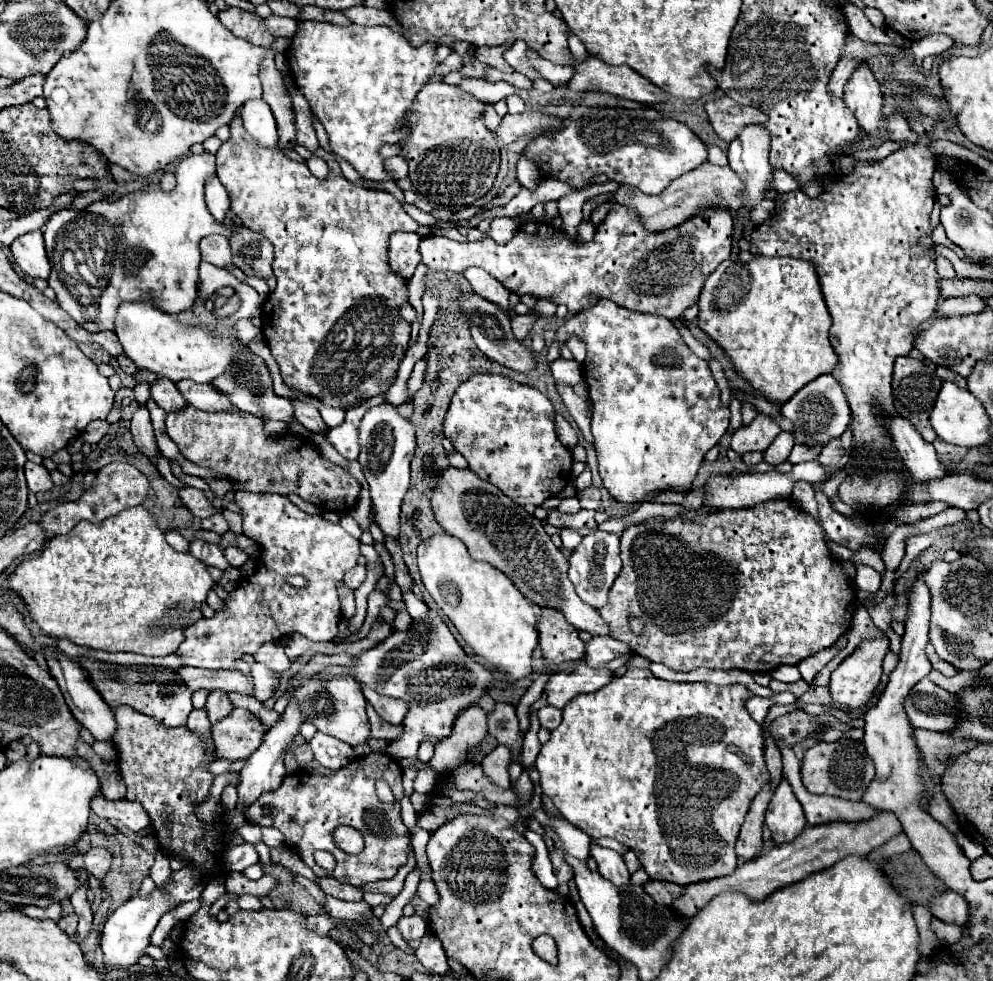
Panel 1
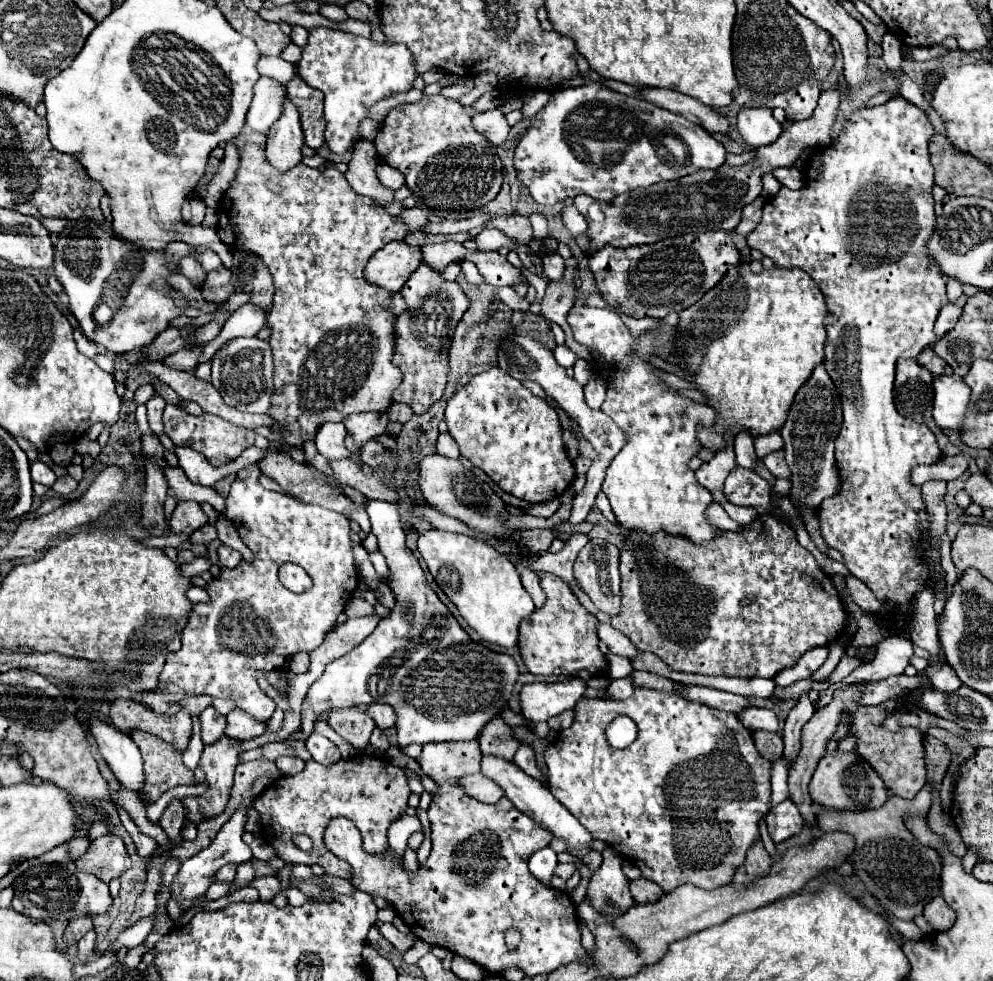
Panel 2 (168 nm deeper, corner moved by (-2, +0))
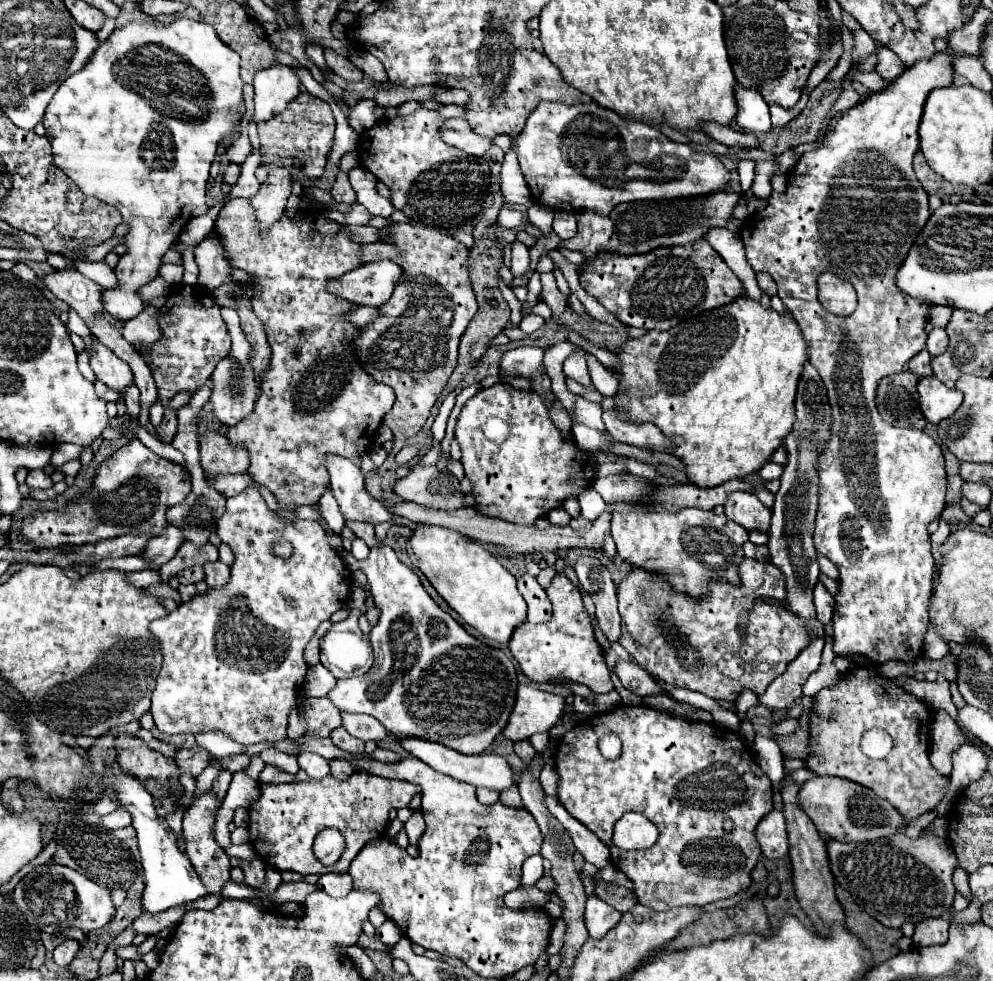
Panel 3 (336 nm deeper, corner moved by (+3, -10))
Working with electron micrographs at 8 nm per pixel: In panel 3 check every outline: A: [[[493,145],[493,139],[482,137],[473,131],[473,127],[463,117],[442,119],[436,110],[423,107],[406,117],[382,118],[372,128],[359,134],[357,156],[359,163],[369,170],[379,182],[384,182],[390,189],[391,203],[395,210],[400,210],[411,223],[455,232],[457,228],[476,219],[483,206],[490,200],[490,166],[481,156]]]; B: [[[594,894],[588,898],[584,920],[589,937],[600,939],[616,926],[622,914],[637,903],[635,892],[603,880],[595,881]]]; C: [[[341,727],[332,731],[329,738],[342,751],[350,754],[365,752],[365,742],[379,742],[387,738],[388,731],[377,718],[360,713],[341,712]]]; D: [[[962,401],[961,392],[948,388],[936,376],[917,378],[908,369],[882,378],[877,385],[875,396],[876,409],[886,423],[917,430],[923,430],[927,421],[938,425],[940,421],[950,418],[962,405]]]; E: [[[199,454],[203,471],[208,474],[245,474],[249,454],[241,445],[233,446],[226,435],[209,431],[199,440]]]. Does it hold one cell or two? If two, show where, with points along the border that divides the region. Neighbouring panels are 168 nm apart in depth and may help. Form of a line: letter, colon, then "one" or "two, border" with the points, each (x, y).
A: two, border (445, 119), (439, 126), (439, 136), (446, 143), (458, 147), (470, 157), (480, 157)
B: two, border (593, 895), (595, 894), (622, 913)
C: two, border (341, 727), (353, 735), (364, 742)
D: two, border (919, 378), (915, 390), (917, 392), (919, 410), (926, 421)
E: one

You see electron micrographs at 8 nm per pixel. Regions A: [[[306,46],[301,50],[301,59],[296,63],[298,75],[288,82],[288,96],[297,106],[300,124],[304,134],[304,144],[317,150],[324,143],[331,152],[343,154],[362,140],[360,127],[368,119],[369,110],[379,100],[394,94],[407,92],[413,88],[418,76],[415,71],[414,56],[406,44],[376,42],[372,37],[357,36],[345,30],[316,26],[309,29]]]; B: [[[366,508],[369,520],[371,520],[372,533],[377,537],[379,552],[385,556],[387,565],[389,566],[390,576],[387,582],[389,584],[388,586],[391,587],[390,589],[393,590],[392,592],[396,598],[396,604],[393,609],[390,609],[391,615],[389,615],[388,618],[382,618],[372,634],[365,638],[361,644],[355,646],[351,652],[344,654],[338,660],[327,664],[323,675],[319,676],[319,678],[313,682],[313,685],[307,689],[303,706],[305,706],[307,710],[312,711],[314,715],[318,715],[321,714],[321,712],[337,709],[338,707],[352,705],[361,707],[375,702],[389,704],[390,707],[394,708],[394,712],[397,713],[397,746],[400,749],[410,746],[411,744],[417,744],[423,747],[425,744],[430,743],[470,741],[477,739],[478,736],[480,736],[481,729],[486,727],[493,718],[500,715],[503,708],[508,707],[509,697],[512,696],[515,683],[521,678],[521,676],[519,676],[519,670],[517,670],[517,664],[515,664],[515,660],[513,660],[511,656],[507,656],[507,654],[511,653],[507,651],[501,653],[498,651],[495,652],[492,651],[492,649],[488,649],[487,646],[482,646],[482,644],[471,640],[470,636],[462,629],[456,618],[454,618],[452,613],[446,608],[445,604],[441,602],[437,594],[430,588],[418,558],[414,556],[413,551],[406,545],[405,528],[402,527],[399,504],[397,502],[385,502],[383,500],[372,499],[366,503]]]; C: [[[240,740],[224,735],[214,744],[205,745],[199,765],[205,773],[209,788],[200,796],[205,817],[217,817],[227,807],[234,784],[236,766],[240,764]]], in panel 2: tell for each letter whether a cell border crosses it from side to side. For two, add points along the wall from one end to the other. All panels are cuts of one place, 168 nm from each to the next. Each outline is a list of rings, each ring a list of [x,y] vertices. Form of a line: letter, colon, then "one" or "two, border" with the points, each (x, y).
A: two, border (298, 74), (309, 85), (322, 93), (323, 119), (325, 121), (323, 137), (325, 142)
B: one
C: one

